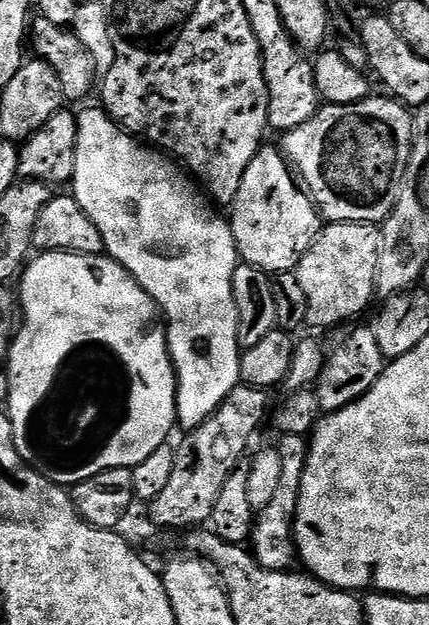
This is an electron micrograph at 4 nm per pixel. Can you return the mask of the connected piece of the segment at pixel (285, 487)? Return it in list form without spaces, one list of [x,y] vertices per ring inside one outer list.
[[[281,436],[276,445],[279,458],[283,458],[283,478],[275,498],[260,509],[256,517],[251,537],[251,551],[257,561],[272,572],[290,571],[298,563],[297,542],[293,539],[293,519],[297,517],[297,503],[301,493],[303,474],[309,457],[309,440],[303,436]]]

